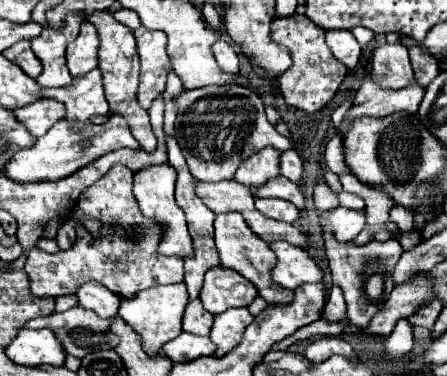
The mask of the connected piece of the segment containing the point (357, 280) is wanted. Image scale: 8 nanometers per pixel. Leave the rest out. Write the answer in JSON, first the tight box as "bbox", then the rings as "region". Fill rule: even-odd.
{"bbox":[322,222,404,328],"region":[[[322,222],[322,234],[324,234],[324,240],[326,240],[326,256],[330,260],[332,280],[334,280],[334,284],[342,286],[342,290],[344,290],[344,298],[346,298],[346,306],[348,306],[348,320],[352,324],[356,324],[358,328],[368,328],[374,314],[382,310],[382,304],[386,304],[388,292],[394,288],[388,272],[380,272],[382,280],[384,280],[382,294],[380,294],[378,300],[370,298],[366,294],[366,280],[370,278],[370,268],[392,268],[398,262],[398,258],[400,258],[400,254],[404,250],[402,250],[402,246],[400,246],[400,242],[396,238],[390,238],[388,242],[376,242],[374,240],[374,242],[370,242],[366,246],[350,246],[350,242],[342,244],[330,234],[330,226],[326,226],[326,222]]]}

